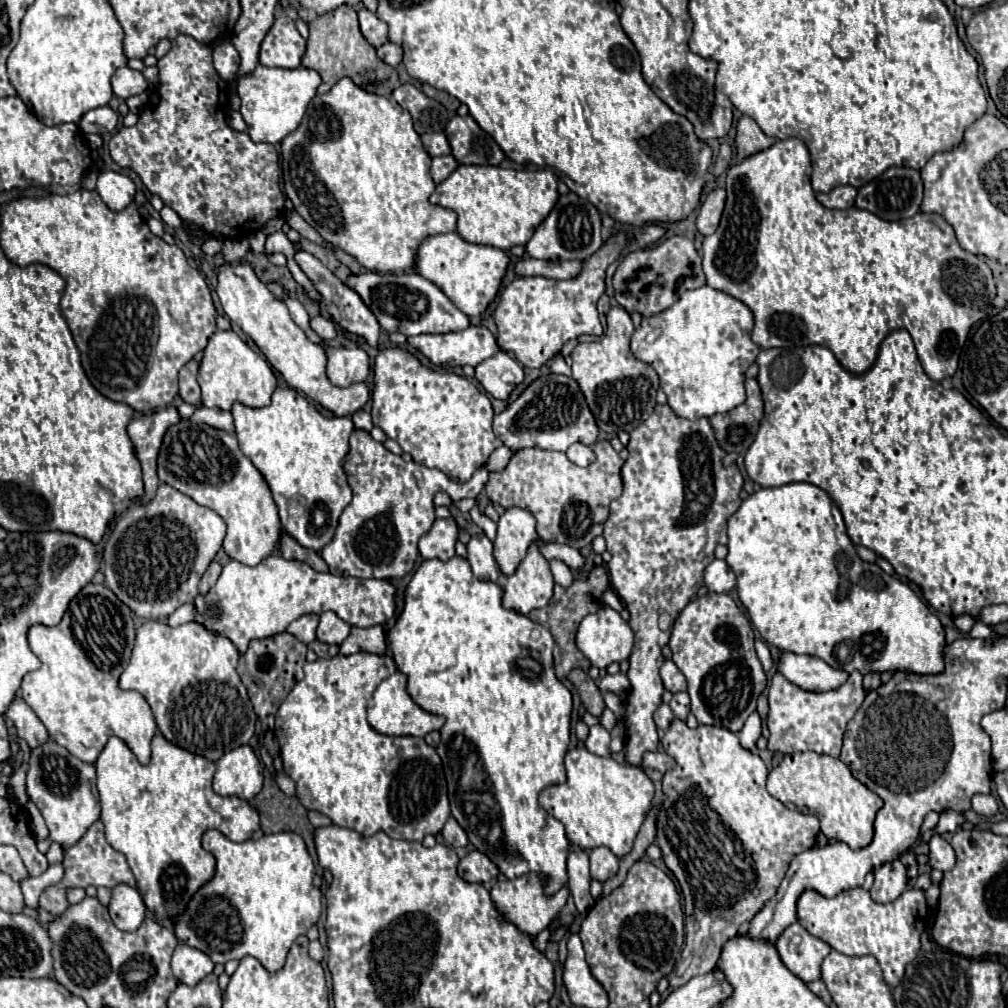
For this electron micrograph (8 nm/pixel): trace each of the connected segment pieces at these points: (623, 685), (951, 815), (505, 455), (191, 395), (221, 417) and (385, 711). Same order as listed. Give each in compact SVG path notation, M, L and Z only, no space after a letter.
M618 672L618 674L614 674L614 676L606 674L606 676L600 680L600 690L602 690L602 692L614 692L614 694L618 694L618 696L626 696L628 686L630 686L630 682L628 682L626 674L622 674L622 672Z
M952 810L942 812L942 814L940 814L940 822L938 822L938 826L936 826L936 832L938 832L938 834L956 832L964 822L966 822L966 818L964 818L962 812L952 812Z
M506 446L496 448L496 450L490 454L488 462L486 462L488 472L502 472L502 470L508 466L510 458L512 458L512 452L510 452Z
M190 360L180 370L180 398L192 406L202 406L200 386L198 386L198 362Z
M198 408L192 418L192 422L204 422L212 428L218 428L218 430L226 430L230 434L234 434L234 420L232 420L232 414L230 412L224 412L224 410L218 410L218 408Z
M394 672L386 680L382 680L372 696L374 706L368 706L368 722L370 726L386 736L426 736L432 730L440 730L444 726L444 716L430 714L416 706L416 702L406 692L406 678L400 672Z

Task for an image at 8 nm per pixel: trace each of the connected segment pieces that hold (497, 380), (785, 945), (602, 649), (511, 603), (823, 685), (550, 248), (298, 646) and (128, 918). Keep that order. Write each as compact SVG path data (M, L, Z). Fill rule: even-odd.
M502 350L496 356L480 362L474 370L474 378L484 386L484 390L500 400L508 400L514 386L524 380L522 366Z
M794 922L778 936L776 950L792 974L804 982L814 982L820 978L822 960L830 954L832 948Z
M600 606L598 612L588 614L576 632L578 650L592 662L592 666L608 668L612 662L630 658L634 646L632 628L610 606Z
M534 540L528 548L524 562L518 570L506 578L504 606L514 608L520 614L544 608L552 598L554 578L548 560L540 552L540 540Z
M782 652L778 670L792 684L810 692L830 692L848 680L848 674L844 670L832 668L816 656L800 656L792 652Z
M574 192L562 194L544 222L526 244L526 254L538 260L584 260L602 246L600 212L596 206Z
M282 632L264 640L252 640L248 644L248 650L238 660L238 674L242 684L248 688L250 702L254 706L254 712L264 718L268 714L276 714L288 692L296 682L304 678L302 666L306 662L308 646L302 644L296 636Z
M120 884L112 890L112 900L110 900L108 912L110 912L112 922L120 930L134 932L140 928L140 924L146 916L146 906L136 888Z

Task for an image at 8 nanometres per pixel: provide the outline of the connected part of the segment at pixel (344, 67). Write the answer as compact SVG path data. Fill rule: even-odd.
M342 4L336 10L328 12L324 16L318 16L308 22L308 28L310 28L310 36L308 36L306 54L302 56L302 66L312 68L320 74L320 78L322 78L322 84L318 86L320 94L328 92L344 76L352 78L360 88L380 94L380 96L386 96L386 98L390 98L392 90L396 86L400 86L396 70L392 66L384 64L376 56L374 46L370 46L366 42L366 38L362 36L360 28L358 28L356 10L352 6Z

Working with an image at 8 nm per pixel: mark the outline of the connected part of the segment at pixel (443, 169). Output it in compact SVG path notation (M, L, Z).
M452 154L448 156L438 156L438 158L432 158L432 168L430 168L430 174L432 174L432 180L436 184L440 184L444 178L448 178L454 170L458 168L458 162Z

